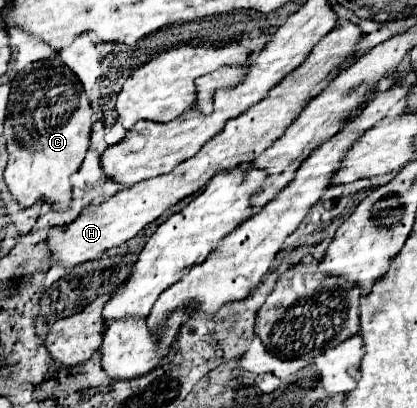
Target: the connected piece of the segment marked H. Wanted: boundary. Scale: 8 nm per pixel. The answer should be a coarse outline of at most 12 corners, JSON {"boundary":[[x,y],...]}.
{"boundary":[[343,20],[193,158],[51,226],[71,272],[253,162],[365,36]]}

